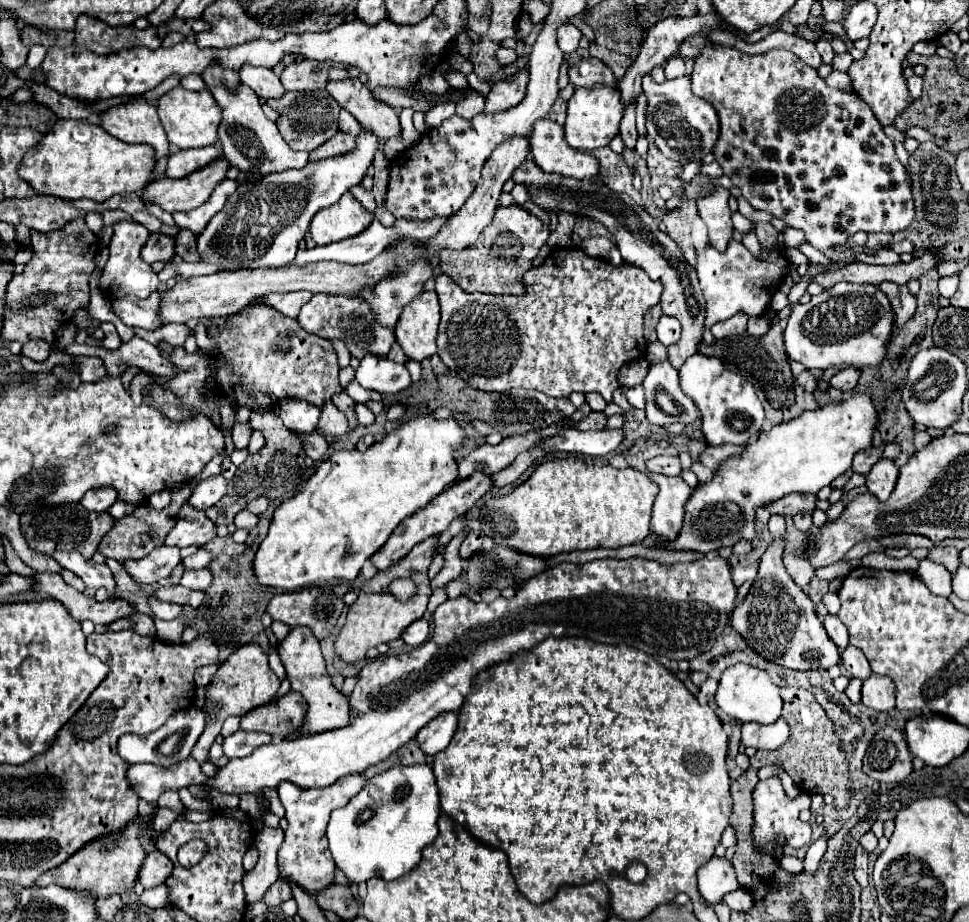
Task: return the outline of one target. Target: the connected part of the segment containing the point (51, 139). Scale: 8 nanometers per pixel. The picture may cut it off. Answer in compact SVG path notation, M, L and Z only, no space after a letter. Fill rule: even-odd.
M59 119L36 150L32 150L28 164L24 164L22 158L18 174L30 182L38 194L104 202L114 194L144 190L150 184L154 166L154 148L148 144L122 144L118 138L86 120Z

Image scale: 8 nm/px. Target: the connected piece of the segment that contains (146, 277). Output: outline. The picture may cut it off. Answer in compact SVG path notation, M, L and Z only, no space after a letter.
M122 220L122 222L114 224L114 234L112 234L112 240L108 246L110 258L108 258L108 262L100 274L100 280L98 280L98 288L106 300L122 298L128 294L134 294L138 298L148 298L152 292L162 288L156 272L146 262L142 262L142 258L140 258L140 248L144 246L148 234L150 232L142 224L136 224L136 222Z

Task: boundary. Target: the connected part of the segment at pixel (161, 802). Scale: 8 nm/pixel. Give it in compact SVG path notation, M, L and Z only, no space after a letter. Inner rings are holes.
M165 792L156 801L158 807L169 807L177 812L183 811L183 804L180 801L178 792Z

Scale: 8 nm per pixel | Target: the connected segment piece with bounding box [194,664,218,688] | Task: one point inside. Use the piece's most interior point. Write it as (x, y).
(203, 675)

